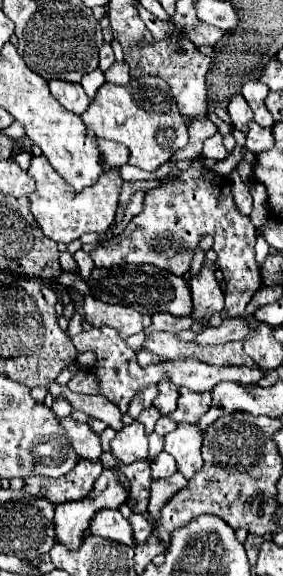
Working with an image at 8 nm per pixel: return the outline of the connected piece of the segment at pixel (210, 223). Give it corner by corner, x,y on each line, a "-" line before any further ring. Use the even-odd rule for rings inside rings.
194,159
194,165
188,171
182,171
178,179
180,181
170,181
148,191
142,213
132,219
128,229
106,243
106,247
96,247
90,257
96,267
150,263
182,277
190,269
194,249
200,239
204,235
212,235
216,241
214,249
218,253
218,267
222,269
226,281
224,311
228,317
244,317
250,297
260,289
260,271
254,259
254,225
234,207
226,179
202,167
202,159

